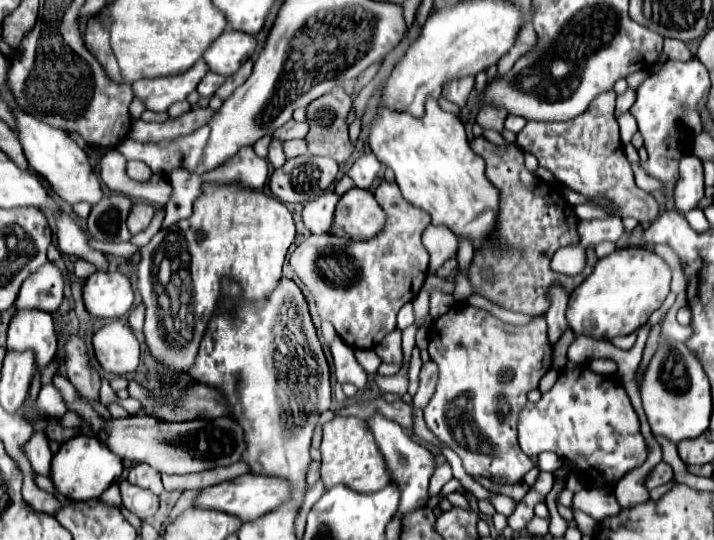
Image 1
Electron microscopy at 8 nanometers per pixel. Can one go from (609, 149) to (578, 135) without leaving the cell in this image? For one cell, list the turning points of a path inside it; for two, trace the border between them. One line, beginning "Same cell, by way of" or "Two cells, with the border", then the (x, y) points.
Same cell, by way of (585, 157)

